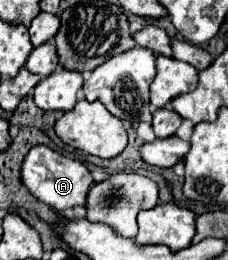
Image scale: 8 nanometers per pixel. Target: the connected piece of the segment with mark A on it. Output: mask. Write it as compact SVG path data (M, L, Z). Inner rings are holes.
M35 145L25 155L25 161L21 167L21 181L31 195L35 195L39 201L47 203L57 213L61 213L63 209L69 209L75 205L85 205L85 197L93 183L93 177L81 161L65 157L65 155L49 149L47 145Z

